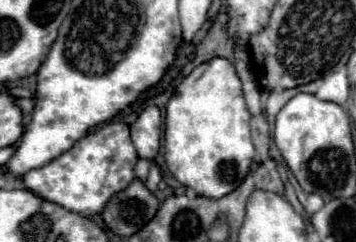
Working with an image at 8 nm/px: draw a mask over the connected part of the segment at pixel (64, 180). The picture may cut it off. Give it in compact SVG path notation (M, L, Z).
M106 123L86 133L74 147L44 167L32 169L24 175L24 185L38 197L52 201L78 215L92 217L104 211L108 199L116 191L124 191L134 179L134 165L138 161L136 149L132 147L130 129L126 123Z

